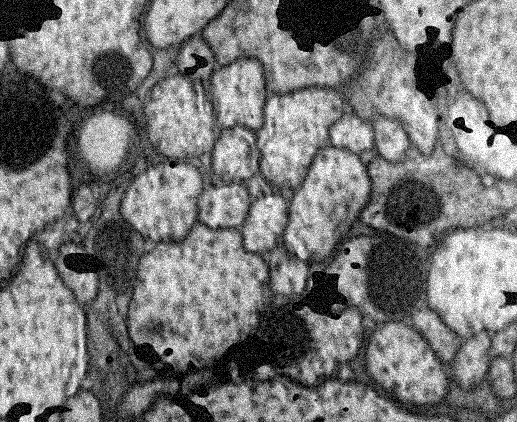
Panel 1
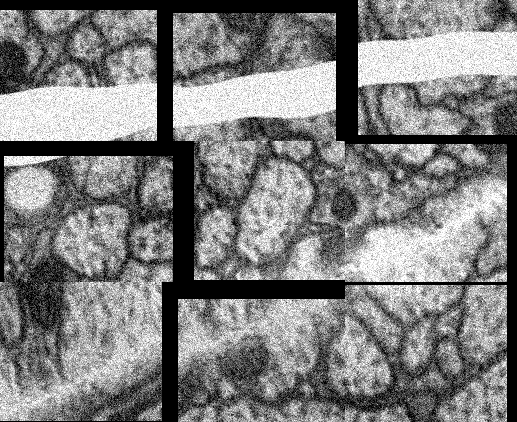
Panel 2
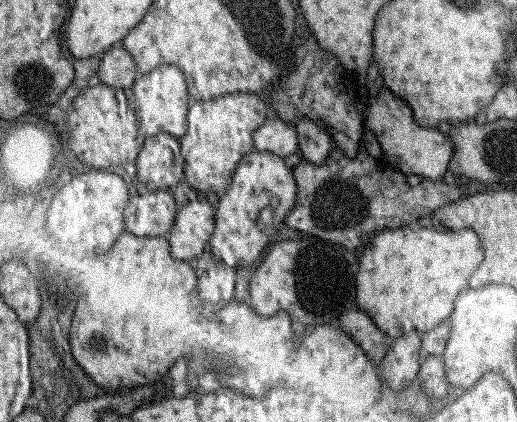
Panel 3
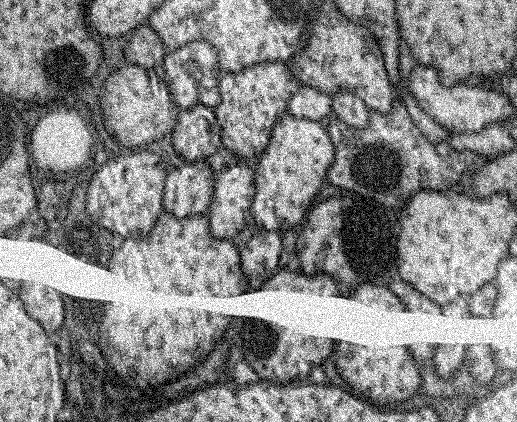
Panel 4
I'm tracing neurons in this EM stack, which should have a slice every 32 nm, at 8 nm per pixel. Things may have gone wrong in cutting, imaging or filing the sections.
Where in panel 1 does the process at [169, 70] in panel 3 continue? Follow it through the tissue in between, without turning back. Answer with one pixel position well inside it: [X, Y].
[239, 90]

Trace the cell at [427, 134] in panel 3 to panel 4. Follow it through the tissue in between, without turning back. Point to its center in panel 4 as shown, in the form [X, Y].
[464, 108]

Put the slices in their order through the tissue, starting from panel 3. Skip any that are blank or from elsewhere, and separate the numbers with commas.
3, 1, 2, 4

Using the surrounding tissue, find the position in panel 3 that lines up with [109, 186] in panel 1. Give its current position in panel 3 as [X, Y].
[34, 198]

